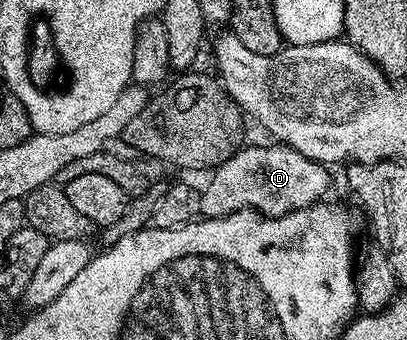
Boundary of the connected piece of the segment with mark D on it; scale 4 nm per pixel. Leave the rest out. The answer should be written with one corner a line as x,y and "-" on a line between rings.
279,142
269,143
269,148
266,145
260,144
257,148
248,148
249,146
241,147
239,152
235,152
230,158
226,158
226,162
222,162
217,166
216,169
211,173
212,176
208,180
208,185
203,185
201,194
200,194
200,216
204,218
211,218
213,216
229,216
235,212
243,212
245,210
251,210
253,212
260,213
261,216
284,216
288,212
293,212
299,208
308,208
309,205
315,204
317,202
323,201
324,196
328,192
328,172
329,169
323,164
319,164
317,160
311,160
306,158
302,154
298,154
298,150
289,148
288,145
282,144

